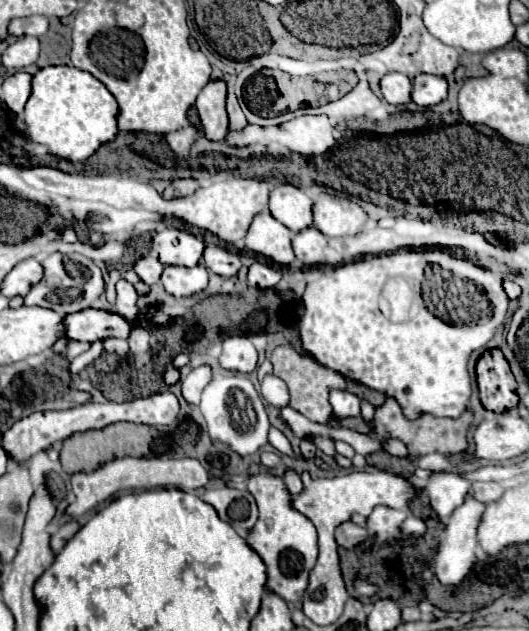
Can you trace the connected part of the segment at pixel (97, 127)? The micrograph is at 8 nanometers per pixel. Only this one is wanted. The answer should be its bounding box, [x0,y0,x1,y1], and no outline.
[25,66,117,160]

